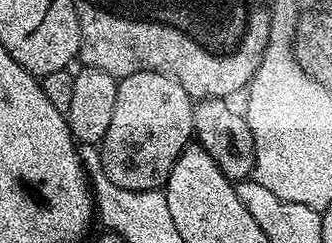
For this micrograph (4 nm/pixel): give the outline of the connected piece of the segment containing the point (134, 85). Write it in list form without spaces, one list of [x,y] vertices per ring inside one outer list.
[[[137,72],[121,77],[112,123],[100,145],[102,168],[108,178],[129,192],[161,189],[172,174],[176,158],[195,135],[195,105],[184,86],[163,72]]]

